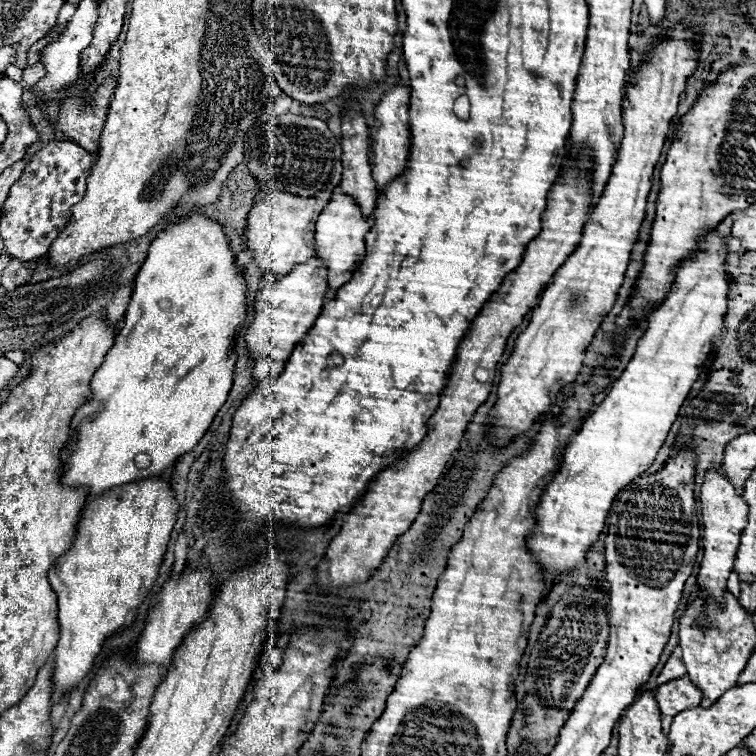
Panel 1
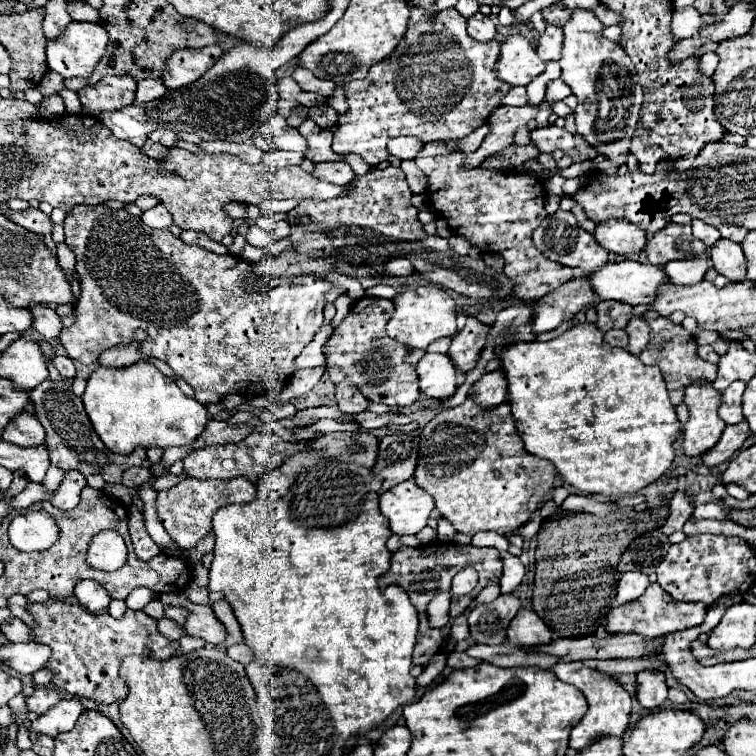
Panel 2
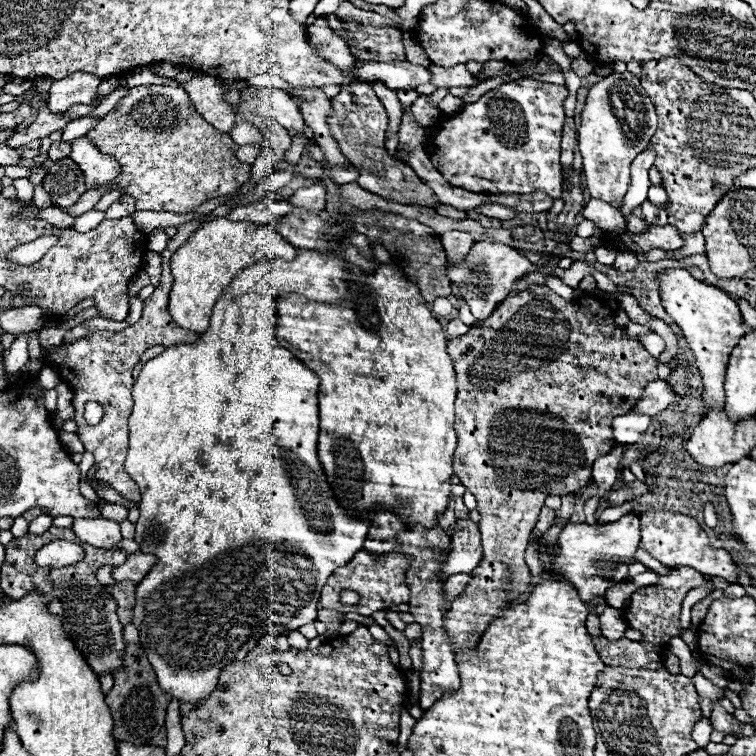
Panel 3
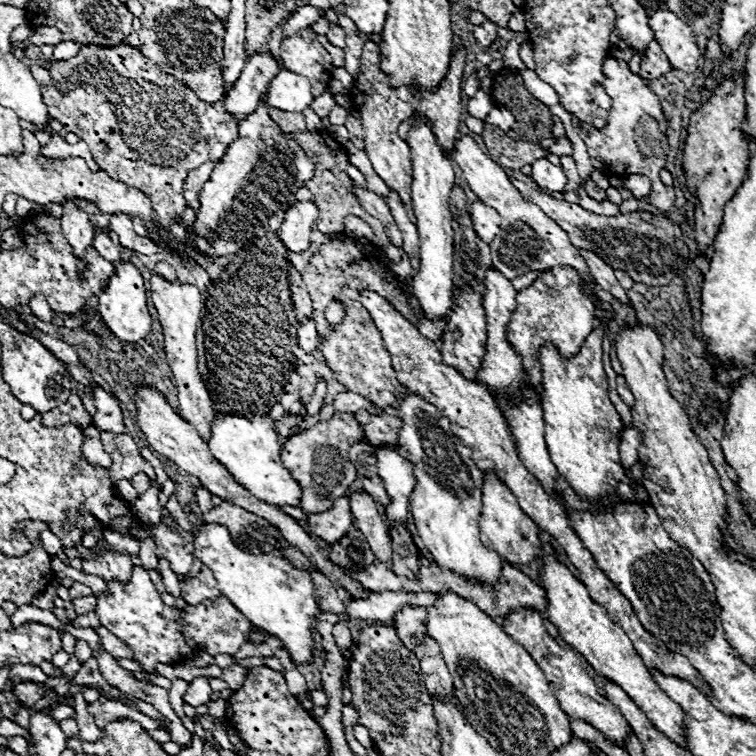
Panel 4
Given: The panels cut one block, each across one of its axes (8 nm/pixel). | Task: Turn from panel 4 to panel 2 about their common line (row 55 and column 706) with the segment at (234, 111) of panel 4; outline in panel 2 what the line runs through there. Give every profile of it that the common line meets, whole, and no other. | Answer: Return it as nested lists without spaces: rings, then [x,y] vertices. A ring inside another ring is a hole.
[[[700,254],[690,260],[674,260],[664,266],[664,274],[668,276],[668,280],[678,286],[700,282],[706,270],[708,270],[708,254]]]

